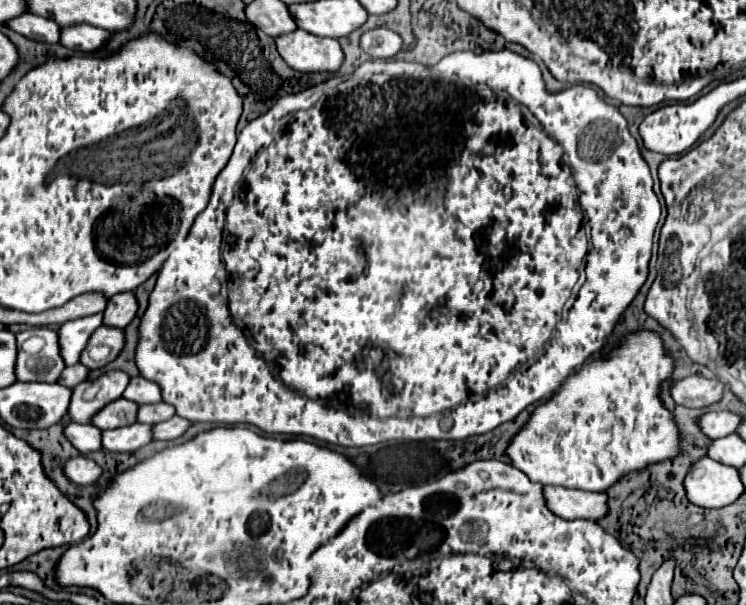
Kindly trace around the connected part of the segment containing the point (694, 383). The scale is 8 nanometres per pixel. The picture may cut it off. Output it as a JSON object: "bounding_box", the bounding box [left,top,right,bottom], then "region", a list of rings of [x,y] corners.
{"bounding_box":[670,375,726,409],"region":[[[692,375],[692,377],[676,381],[670,393],[678,405],[692,407],[692,409],[704,409],[722,399],[724,387],[726,385],[720,379],[706,379],[700,375]]]}

